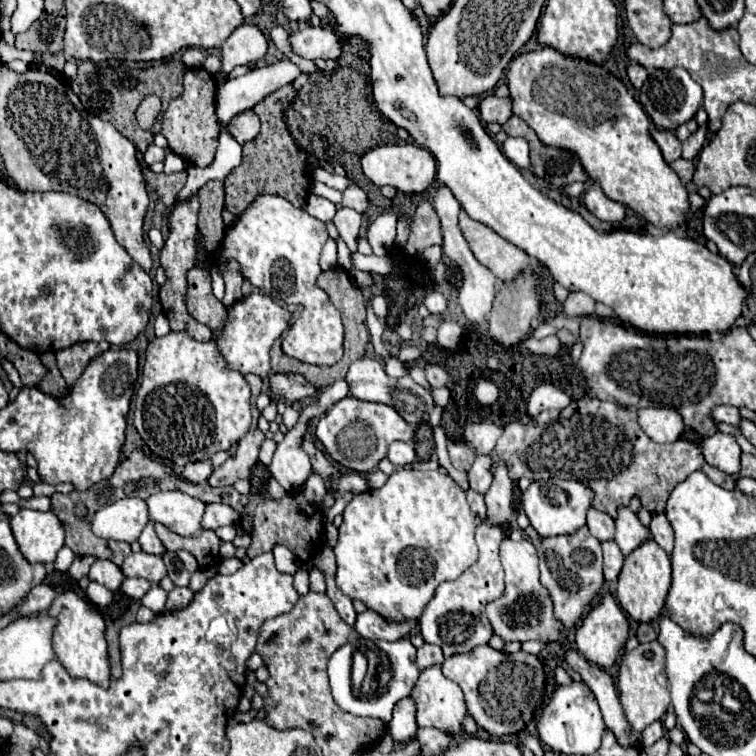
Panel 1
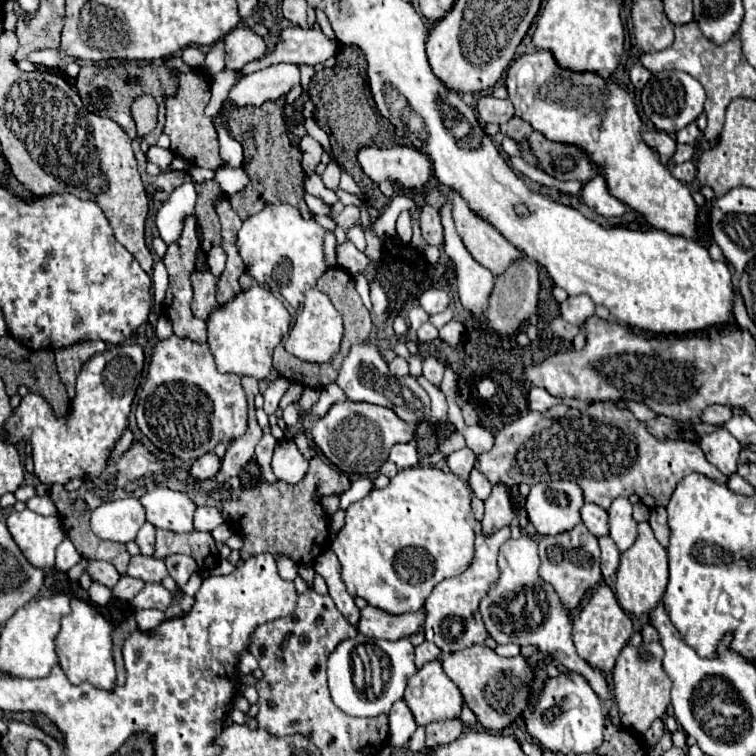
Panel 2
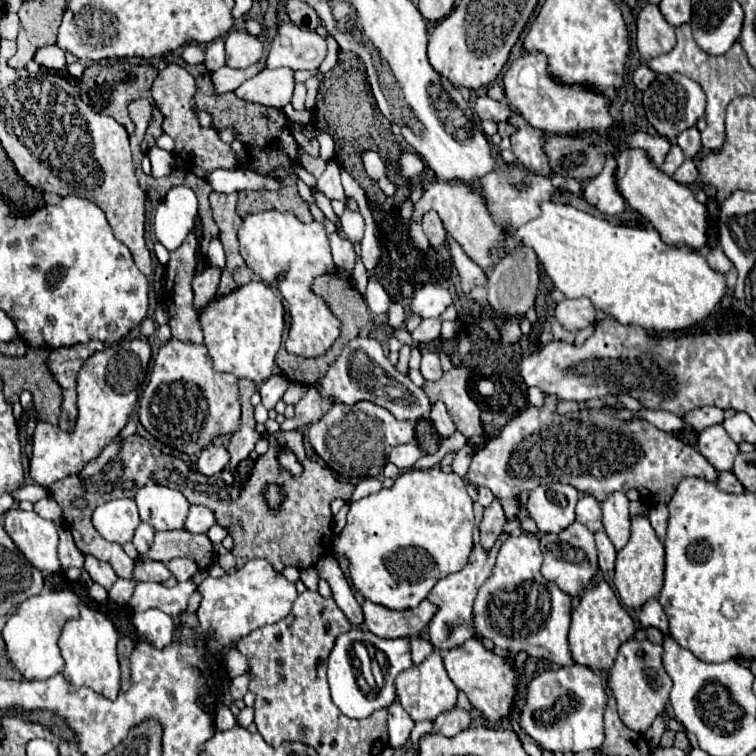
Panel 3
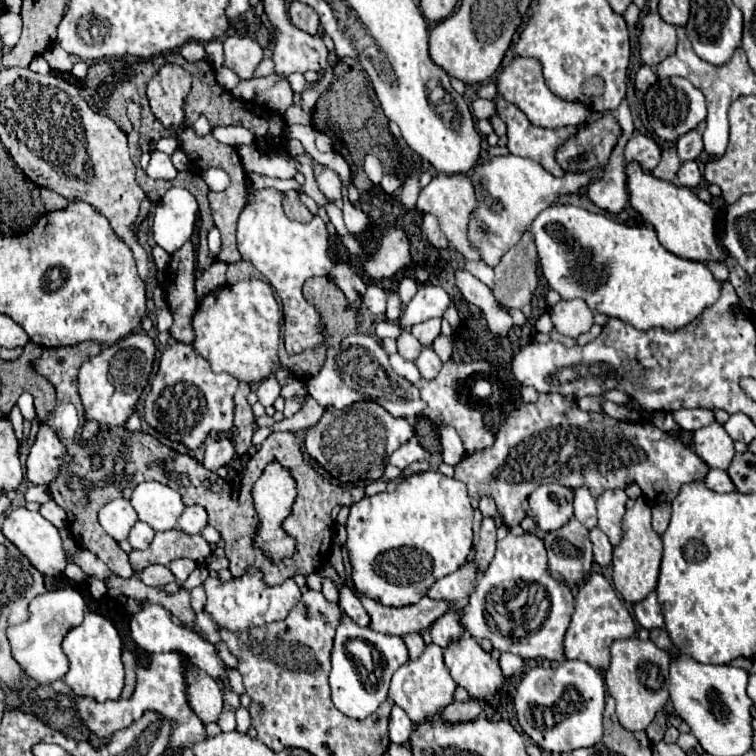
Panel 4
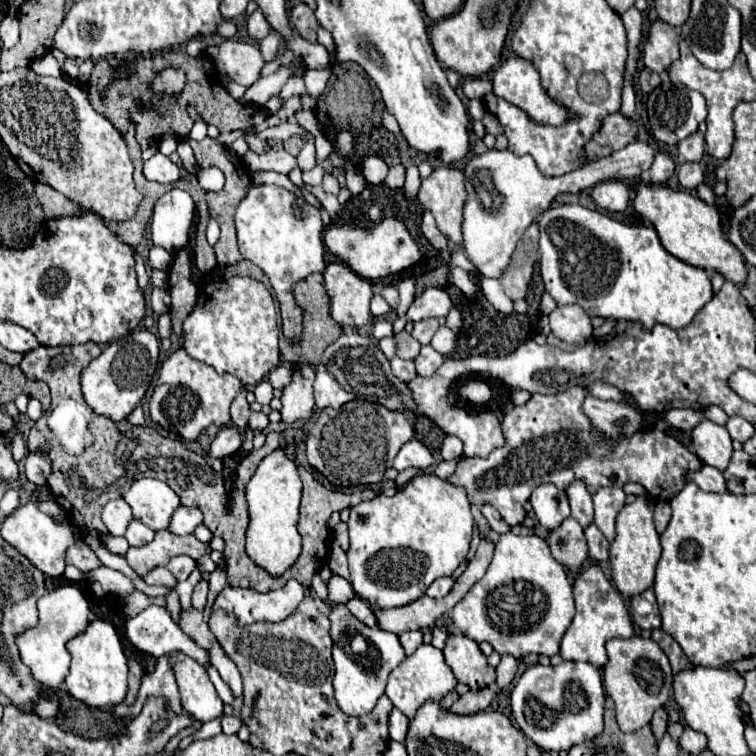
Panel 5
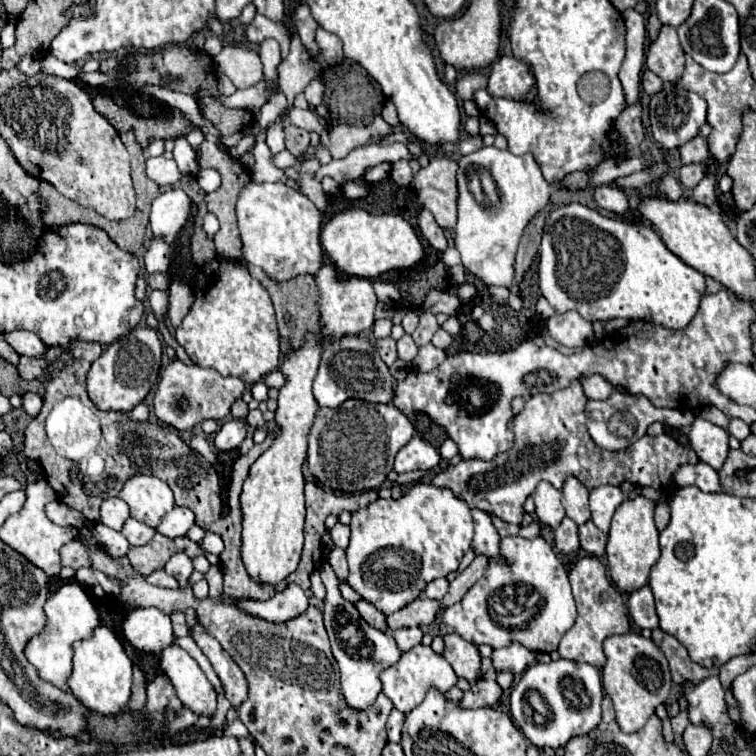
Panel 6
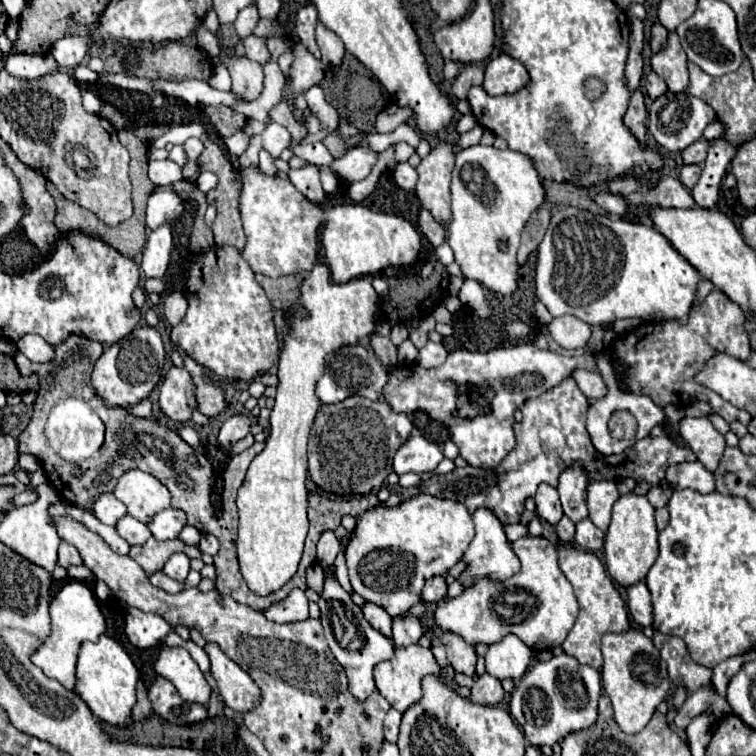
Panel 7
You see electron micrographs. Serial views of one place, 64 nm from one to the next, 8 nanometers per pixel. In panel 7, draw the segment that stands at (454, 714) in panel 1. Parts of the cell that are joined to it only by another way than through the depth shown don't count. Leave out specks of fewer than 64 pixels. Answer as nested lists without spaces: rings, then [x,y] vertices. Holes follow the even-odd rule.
[[[412,644],[408,648],[394,648],[394,656],[392,660],[382,660],[380,664],[376,664],[374,668],[374,682],[378,692],[390,702],[390,706],[398,712],[404,712],[406,708],[410,708],[414,702],[418,702],[422,698],[422,688],[420,688],[420,680],[428,674],[440,676],[440,666],[432,654],[430,648],[422,648],[420,644]]]

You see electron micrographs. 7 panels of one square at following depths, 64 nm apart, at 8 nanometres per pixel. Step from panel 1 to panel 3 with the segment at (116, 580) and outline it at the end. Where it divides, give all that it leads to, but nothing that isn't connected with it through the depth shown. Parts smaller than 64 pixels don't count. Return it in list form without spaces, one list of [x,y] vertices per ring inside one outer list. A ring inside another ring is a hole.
[[[84,556],[84,570],[90,574],[90,578],[98,584],[102,584],[106,590],[112,588],[112,584],[118,580],[118,576],[114,574],[112,566],[108,562],[102,562],[94,556]]]

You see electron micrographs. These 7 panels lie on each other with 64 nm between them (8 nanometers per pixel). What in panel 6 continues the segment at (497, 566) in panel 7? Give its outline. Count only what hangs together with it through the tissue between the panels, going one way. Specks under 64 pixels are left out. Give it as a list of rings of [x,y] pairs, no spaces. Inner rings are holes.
[[[478,508],[472,510],[476,534],[472,540],[472,550],[476,556],[486,556],[488,562],[502,560],[500,556],[500,534],[496,532],[496,526],[490,520],[488,512],[482,512]]]

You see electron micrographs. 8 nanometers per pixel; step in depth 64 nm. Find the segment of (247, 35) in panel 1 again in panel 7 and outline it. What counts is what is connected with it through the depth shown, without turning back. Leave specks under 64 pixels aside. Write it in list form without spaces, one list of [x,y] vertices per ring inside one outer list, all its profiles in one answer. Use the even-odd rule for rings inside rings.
[[[224,56],[226,68],[232,76],[232,92],[242,102],[252,102],[262,94],[264,74],[258,62],[248,60],[246,56]]]

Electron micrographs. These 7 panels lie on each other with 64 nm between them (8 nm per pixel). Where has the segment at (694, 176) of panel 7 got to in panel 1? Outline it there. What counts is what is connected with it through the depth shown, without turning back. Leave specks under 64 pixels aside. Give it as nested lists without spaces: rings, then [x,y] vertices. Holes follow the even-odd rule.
[[[674,160],[672,164],[672,170],[678,174],[678,178],[684,182],[684,184],[688,184],[690,180],[692,180],[692,176],[694,176],[694,170],[696,170],[696,166],[694,166],[694,162],[692,160]]]

